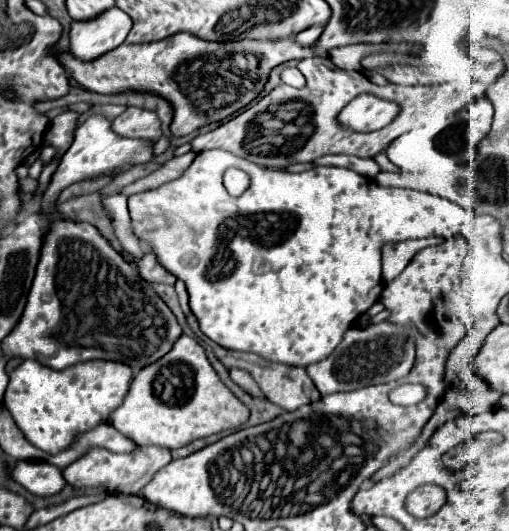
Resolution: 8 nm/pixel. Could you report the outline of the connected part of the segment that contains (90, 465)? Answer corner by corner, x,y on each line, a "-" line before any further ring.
138,446
131,454
109,452
105,448
91,448
85,456
63,468
63,478
75,488
105,488
109,494
139,494
139,490
153,478
153,474
169,462
169,450
157,446

